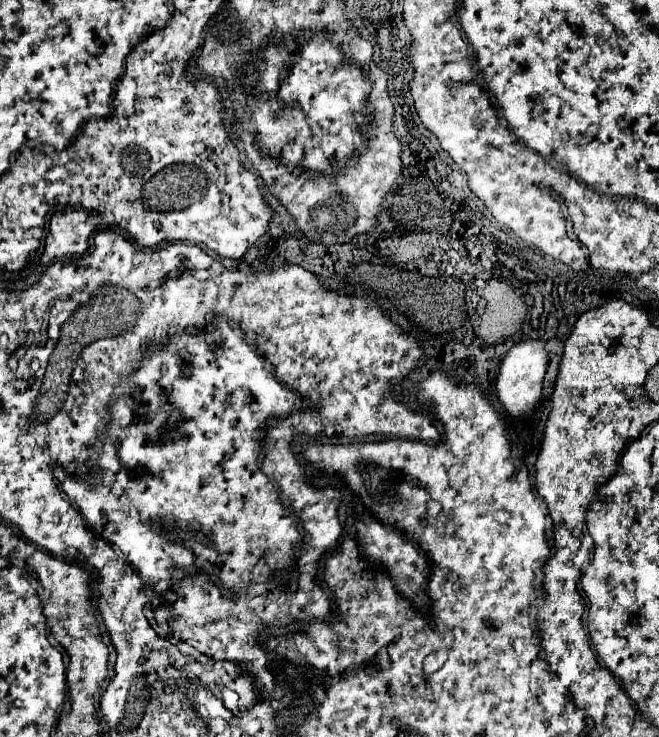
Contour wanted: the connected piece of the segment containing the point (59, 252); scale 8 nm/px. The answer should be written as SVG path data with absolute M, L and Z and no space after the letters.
M84 210L56 212L50 220L50 230L44 238L40 262L48 264L54 258L62 258L66 254L84 254L88 250L90 234L100 226L100 222L94 222L96 216L98 214Z

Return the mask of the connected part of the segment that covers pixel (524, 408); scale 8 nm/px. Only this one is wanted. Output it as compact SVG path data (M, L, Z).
M522 340L516 346L512 346L512 350L506 354L496 380L496 392L498 392L498 400L504 406L504 412L510 418L518 420L534 410L542 394L542 380L546 374L546 366L548 366L548 356L542 342L538 340Z

